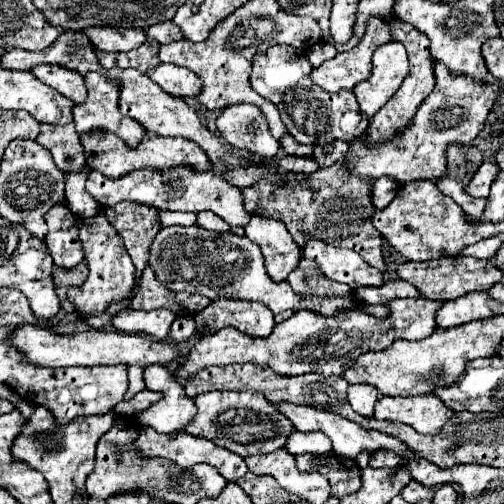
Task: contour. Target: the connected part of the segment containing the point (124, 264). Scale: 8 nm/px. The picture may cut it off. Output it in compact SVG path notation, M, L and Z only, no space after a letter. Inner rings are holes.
M95 215L83 221L81 243L89 265L89 277L83 287L69 289L69 301L73 301L79 317L87 317L87 315L99 315L113 301L123 301L127 297L127 293L135 285L135 267L123 247L123 239L111 229L111 225L107 225L107 217L103 215Z

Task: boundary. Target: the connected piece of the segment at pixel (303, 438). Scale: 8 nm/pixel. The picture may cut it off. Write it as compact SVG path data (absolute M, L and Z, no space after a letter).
M293 431L287 437L285 449L291 455L301 455L301 453L323 455L323 453L331 453L333 445L331 445L331 439L327 439L323 433L301 433L301 431Z

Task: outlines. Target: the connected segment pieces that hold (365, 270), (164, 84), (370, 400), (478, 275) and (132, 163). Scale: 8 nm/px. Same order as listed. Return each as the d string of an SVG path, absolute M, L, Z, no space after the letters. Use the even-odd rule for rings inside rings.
M309 237L303 255L309 257L311 261L317 261L317 265L323 269L327 279L345 283L351 289L383 285L383 275L379 273L379 269L367 265L355 251L333 247Z
M161 63L159 67L147 69L145 75L149 75L149 79L153 79L165 92L181 99L197 97L203 87L201 79L193 71L171 63Z
M351 385L347 389L349 405L363 417L371 417L373 415L373 407L375 407L377 399L379 399L379 391L371 389L369 385Z
M451 257L451 259L433 259L433 261L401 263L395 269L399 279L411 281L423 297L437 301L451 301L463 297L467 291L489 291L503 277L499 269L489 259L473 259L473 257ZM429 271L429 273L427 273Z
M89 131L79 135L81 137L81 145L83 145L83 153L85 153L85 163L89 169L95 169L111 179L123 177L125 173L131 173L135 169L165 169L171 165L179 165L179 163L187 163L195 169L211 169L211 161L207 161L203 149L199 149L193 141L187 141L183 137L161 137L161 135L151 135L147 133L143 137L143 141L137 147L127 147L125 141L121 141L121 137L107 133L107 131Z

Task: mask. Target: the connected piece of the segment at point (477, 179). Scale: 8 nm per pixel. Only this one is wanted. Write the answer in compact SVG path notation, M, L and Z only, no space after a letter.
M485 161L479 167L479 171L473 175L471 183L467 185L467 193L473 197L489 197L489 189L497 179L497 173L499 173L499 165L495 165L493 161Z

